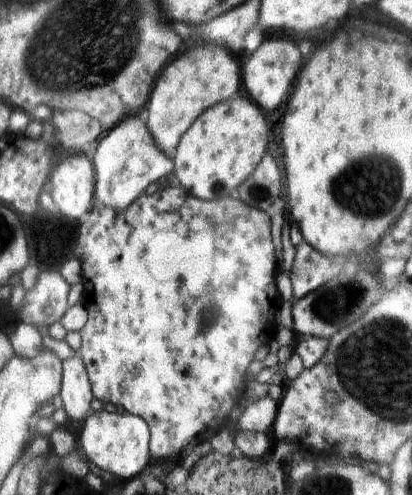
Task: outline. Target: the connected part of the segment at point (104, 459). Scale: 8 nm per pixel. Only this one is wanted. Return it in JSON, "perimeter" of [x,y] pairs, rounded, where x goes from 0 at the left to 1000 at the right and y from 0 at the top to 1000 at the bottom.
{"perimeter":[[[248,826],[218,830],[204,846],[189,903],[204,907],[211,927],[233,943],[272,956],[272,964],[328,966],[364,939],[364,867],[345,842],[318,834],[267,834]]]}

